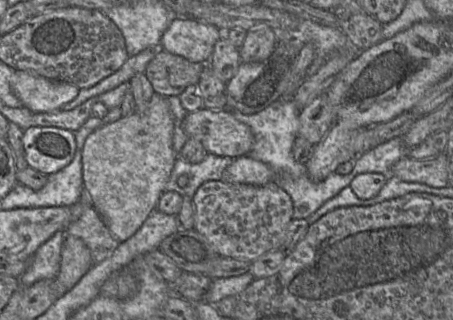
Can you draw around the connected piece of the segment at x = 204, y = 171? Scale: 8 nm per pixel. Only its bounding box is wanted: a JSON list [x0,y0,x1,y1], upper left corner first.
[165,153,233,198]

